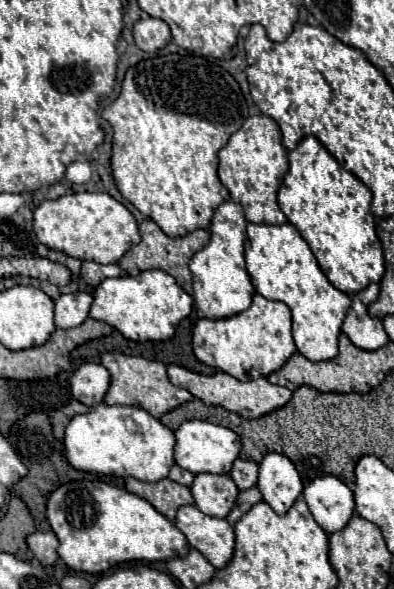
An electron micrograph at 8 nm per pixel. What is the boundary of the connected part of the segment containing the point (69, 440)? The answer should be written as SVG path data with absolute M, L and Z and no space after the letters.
M98 404L88 414L74 416L64 432L66 460L82 472L102 476L134 476L142 482L156 482L168 476L174 464L174 432L138 406Z

